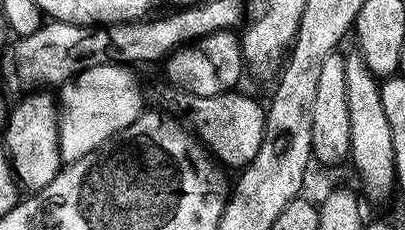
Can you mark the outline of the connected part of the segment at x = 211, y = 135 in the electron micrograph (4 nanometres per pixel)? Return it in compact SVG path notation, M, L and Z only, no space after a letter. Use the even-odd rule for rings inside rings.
M240 90L223 92L217 96L188 96L185 101L187 123L194 129L201 145L221 165L229 164L235 170L247 168L262 146L265 105L259 104L252 96L243 96Z

